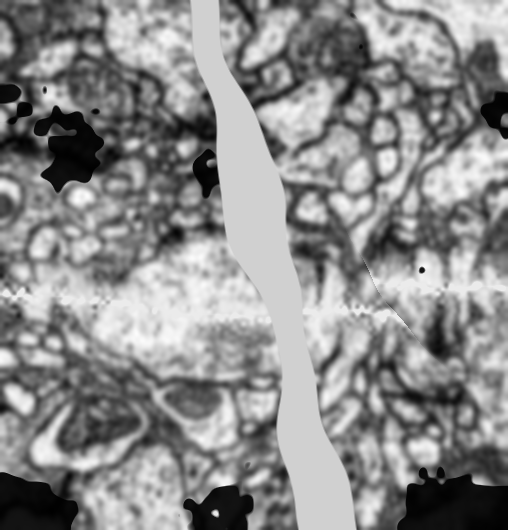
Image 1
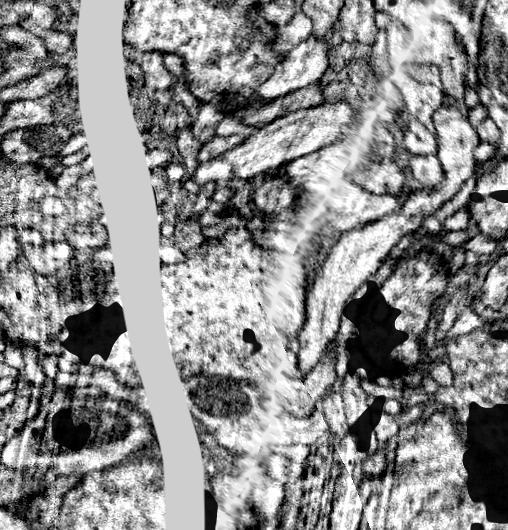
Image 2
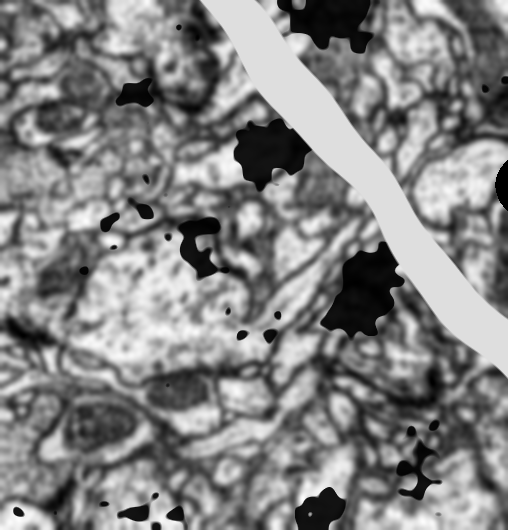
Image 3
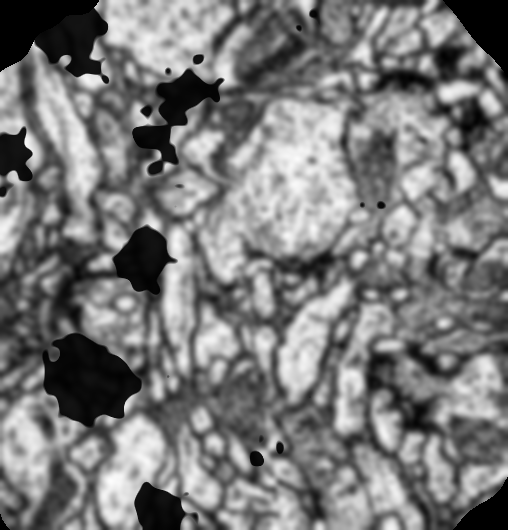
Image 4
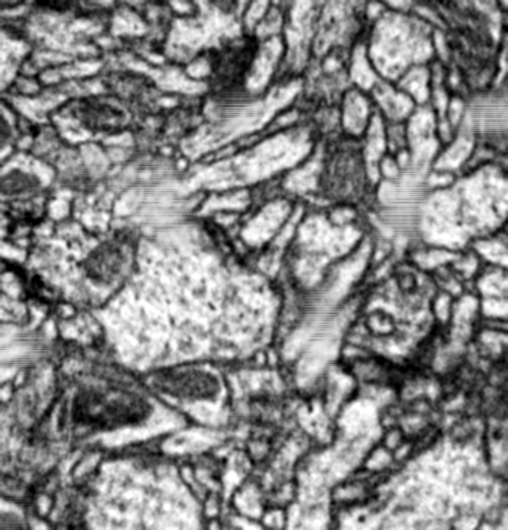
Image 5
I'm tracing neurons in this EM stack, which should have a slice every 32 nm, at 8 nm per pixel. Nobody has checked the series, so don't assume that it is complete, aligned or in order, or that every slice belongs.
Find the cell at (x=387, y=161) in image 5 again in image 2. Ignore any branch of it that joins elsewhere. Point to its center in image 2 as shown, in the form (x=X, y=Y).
(x=422, y=142)

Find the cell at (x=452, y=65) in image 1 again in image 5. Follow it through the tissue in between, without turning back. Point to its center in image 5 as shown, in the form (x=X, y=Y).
(x=395, y=43)

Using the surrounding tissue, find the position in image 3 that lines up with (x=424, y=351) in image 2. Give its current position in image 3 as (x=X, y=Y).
(x=441, y=388)

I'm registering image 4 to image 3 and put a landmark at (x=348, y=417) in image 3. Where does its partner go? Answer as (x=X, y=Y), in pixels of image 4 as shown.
(x=102, y=226)

